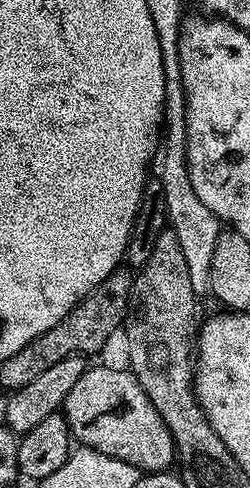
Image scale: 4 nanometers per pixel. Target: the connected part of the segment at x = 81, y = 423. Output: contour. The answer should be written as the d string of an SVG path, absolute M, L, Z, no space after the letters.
M101 364L91 365L84 376L76 380L72 392L68 392L60 413L68 424L71 439L83 447L126 461L139 472L166 472L175 465L174 441L168 432L168 424L164 424L160 412L156 412L152 400L148 400L144 388L140 388L136 376L129 369L116 371L115 368L106 368Z

